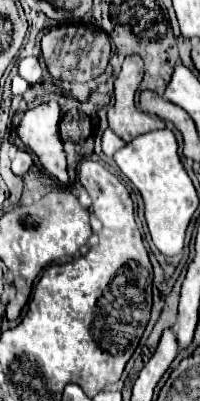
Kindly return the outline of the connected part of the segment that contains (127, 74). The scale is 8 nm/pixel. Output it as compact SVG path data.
M137 54L127 56L115 80L115 106L107 112L109 128L125 142L131 142L133 138L145 132L165 128L165 122L161 122L157 116L149 116L135 108L135 92L141 80L143 80L141 56Z

